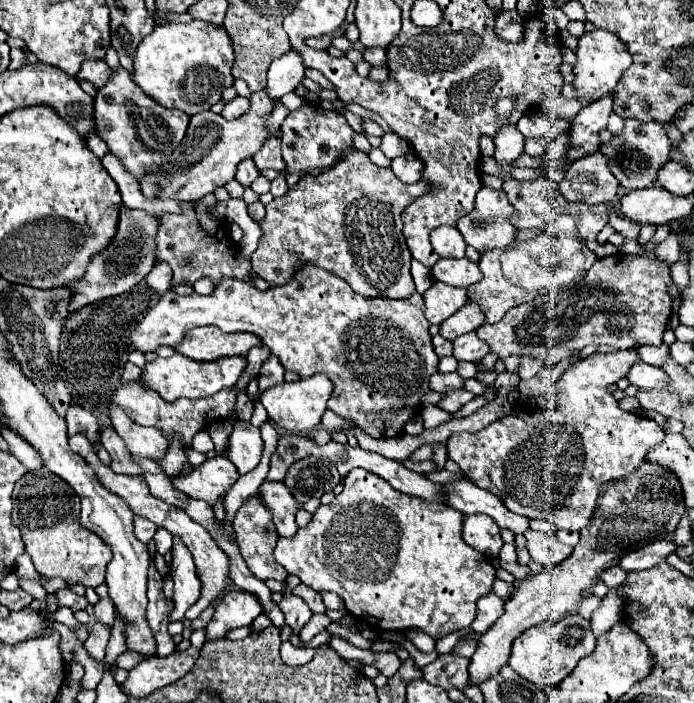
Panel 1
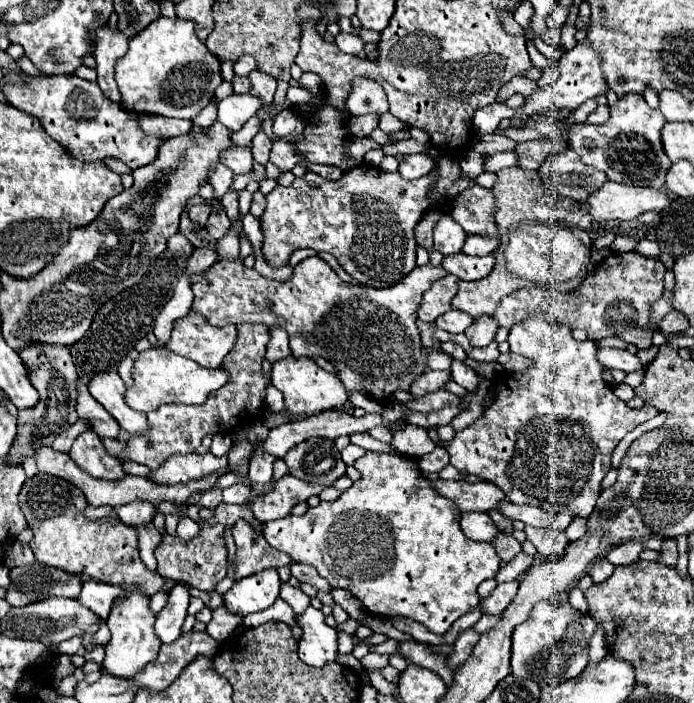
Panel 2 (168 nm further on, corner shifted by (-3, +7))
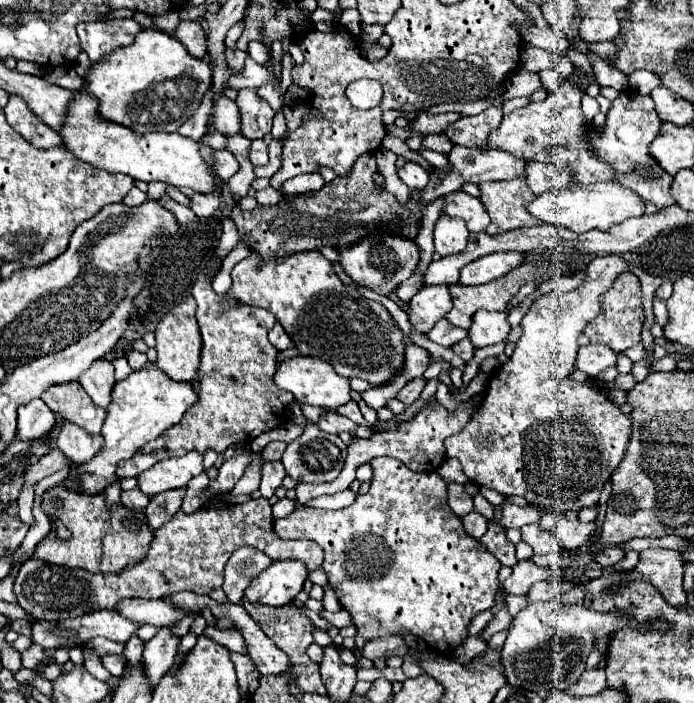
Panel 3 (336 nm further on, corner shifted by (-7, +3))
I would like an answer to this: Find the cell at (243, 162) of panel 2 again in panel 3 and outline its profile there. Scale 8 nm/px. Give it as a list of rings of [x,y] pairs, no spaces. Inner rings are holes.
[[[227,149],[215,151],[215,173],[217,173],[217,177],[221,177],[223,181],[229,181],[237,171],[239,171],[239,161],[235,159],[235,155],[231,151],[227,151]]]

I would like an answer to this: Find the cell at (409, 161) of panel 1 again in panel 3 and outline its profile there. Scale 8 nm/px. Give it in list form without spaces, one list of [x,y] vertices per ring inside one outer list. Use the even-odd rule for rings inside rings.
[[[407,161],[401,169],[399,169],[399,179],[409,187],[409,189],[423,189],[429,183],[429,173],[413,161]]]

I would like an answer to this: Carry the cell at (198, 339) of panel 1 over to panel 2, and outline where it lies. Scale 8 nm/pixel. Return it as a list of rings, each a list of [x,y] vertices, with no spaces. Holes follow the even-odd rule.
[[[189,311],[185,317],[173,323],[173,331],[165,347],[177,355],[183,355],[197,365],[217,369],[223,357],[229,353],[237,337],[235,325],[215,327],[205,319],[199,323],[199,313]]]

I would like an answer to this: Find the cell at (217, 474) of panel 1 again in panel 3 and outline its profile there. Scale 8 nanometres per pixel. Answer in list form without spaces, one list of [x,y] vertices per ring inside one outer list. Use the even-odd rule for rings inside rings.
[[[189,451],[183,457],[177,459],[167,459],[167,461],[159,461],[155,463],[151,469],[143,471],[137,481],[139,481],[139,489],[153,497],[157,493],[169,491],[169,489],[179,489],[179,487],[187,487],[187,483],[201,475],[203,469],[203,457],[197,451]]]

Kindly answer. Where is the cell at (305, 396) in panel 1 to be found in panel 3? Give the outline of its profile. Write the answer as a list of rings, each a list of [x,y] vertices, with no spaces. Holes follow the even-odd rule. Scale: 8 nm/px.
[[[295,355],[295,357],[289,357],[285,359],[279,367],[277,367],[277,373],[273,377],[275,385],[279,389],[285,389],[289,393],[293,393],[295,401],[301,403],[301,405],[317,405],[317,407],[329,407],[329,409],[335,409],[339,405],[345,405],[349,403],[349,379],[337,375],[333,371],[331,365],[327,365],[325,361],[319,361],[315,357],[303,357],[303,355]]]

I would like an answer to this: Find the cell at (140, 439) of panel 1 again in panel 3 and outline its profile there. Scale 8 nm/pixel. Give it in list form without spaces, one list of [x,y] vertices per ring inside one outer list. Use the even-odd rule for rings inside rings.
[[[107,359],[95,361],[83,377],[79,377],[79,383],[87,391],[87,395],[93,399],[95,405],[107,409],[111,405],[111,391],[115,385],[115,369]]]

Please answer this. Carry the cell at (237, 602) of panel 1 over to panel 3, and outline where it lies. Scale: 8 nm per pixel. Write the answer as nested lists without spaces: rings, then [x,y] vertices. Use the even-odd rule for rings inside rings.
[[[273,561],[263,573],[259,573],[259,577],[251,581],[243,599],[269,607],[289,605],[301,591],[307,575],[305,565],[299,561]]]

